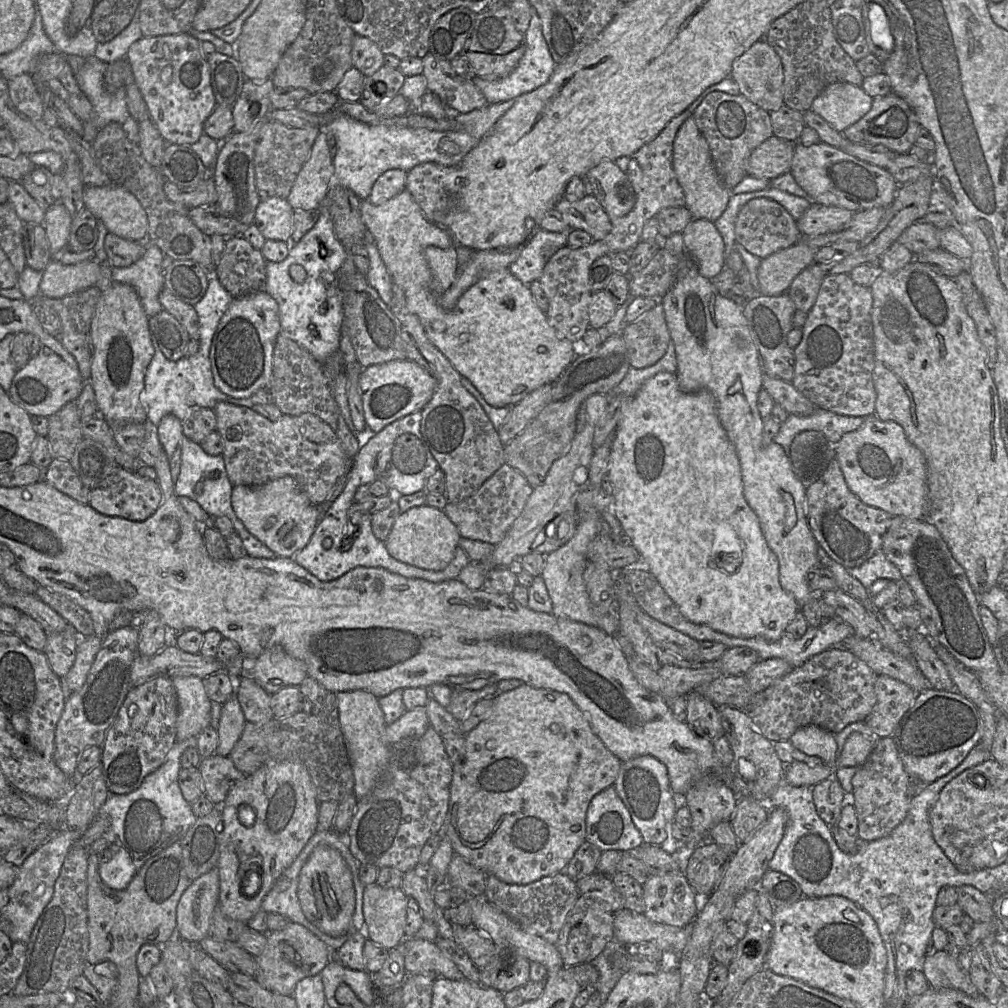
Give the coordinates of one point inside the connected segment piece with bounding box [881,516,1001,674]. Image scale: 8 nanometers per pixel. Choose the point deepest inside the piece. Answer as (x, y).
(948, 605)

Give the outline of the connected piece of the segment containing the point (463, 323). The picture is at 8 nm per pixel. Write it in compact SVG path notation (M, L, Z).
M407 189L378 205L361 200L360 211L362 221L374 237L392 282L404 292L407 308L419 318L431 343L461 376L471 381L489 405L496 408L512 407L535 389L553 384L576 358L573 343L557 338L546 314L535 303L529 286L512 275L509 269L485 274L462 294L452 310L443 309L432 291L432 272L424 250L428 246L447 249L452 245L452 239L445 230L427 220Z

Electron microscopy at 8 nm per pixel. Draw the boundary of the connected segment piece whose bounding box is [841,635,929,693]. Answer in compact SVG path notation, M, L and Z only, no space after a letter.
M853 635L841 644L864 661L877 675L899 680L917 693L929 687L927 679L912 659L896 656L874 638L865 639Z

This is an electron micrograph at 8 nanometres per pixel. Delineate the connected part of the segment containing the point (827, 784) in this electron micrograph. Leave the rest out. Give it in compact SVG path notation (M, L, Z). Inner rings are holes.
M834 774L812 787L812 797L818 816L830 827L835 827L847 794Z

